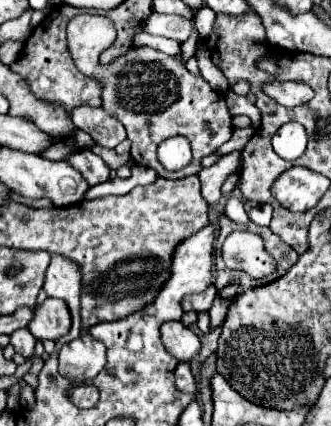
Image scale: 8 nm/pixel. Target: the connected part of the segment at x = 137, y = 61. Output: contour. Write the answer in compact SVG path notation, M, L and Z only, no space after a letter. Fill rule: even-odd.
M68 34L68 46L74 64L82 70L82 74L102 84L102 108L124 124L128 140L132 142L130 156L134 164L154 168L162 178L184 178L198 174L202 170L200 160L230 140L234 128L224 94L220 96L220 92L214 92L200 74L194 76L188 72L186 62L182 62L182 54L168 56L150 46L138 46L118 56L110 64L100 64L90 60L90 46L86 44L90 44L90 38L86 40L82 34ZM176 134L182 134L190 140L194 158L186 168L178 172L166 172L156 158L156 146L164 138Z

